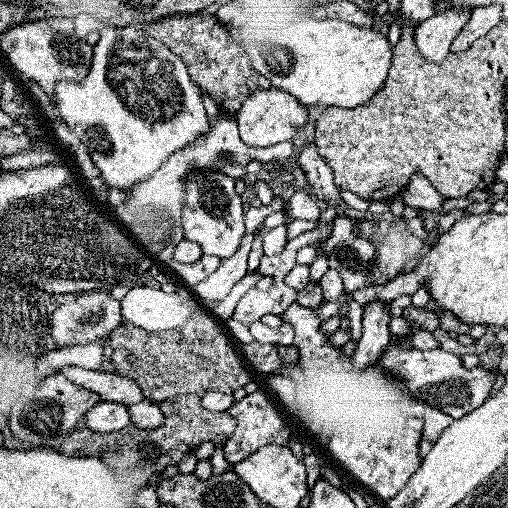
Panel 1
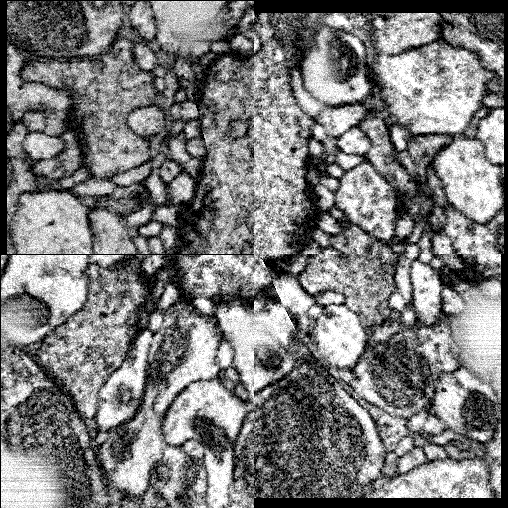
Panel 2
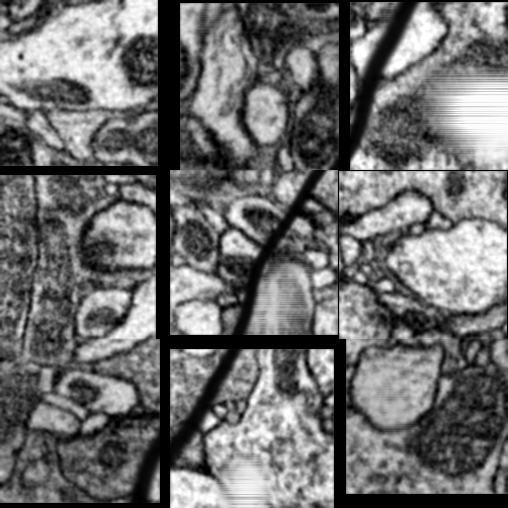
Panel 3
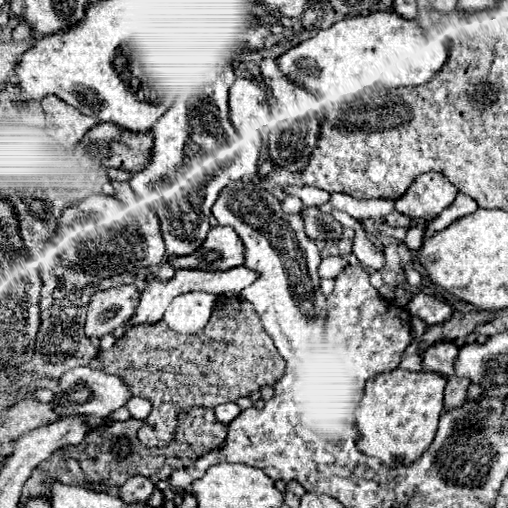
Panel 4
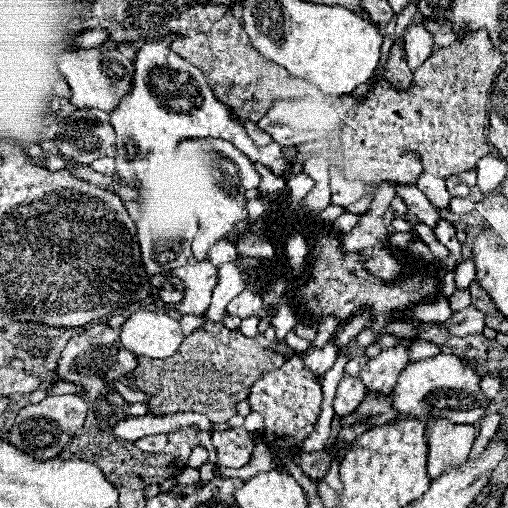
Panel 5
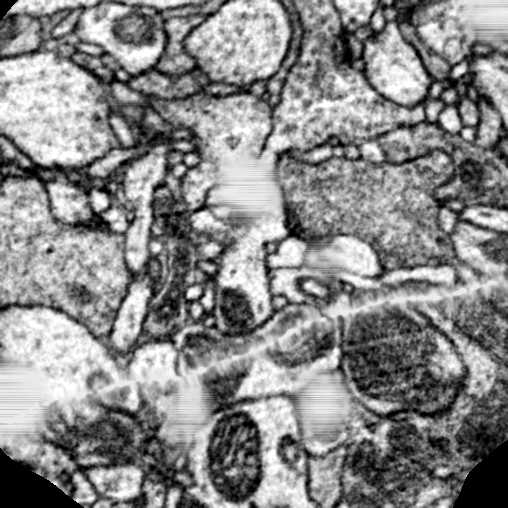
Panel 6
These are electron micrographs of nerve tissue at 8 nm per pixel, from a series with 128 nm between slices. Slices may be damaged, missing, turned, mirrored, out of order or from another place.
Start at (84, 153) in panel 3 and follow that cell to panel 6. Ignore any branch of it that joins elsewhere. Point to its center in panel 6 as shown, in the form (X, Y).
(322, 481)

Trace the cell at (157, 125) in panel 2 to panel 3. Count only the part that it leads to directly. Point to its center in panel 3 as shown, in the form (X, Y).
(410, 207)

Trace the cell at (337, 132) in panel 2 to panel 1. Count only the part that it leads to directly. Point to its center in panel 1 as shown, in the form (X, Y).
(375, 338)

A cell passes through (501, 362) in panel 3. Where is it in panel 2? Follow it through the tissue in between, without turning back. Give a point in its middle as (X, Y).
(335, 71)

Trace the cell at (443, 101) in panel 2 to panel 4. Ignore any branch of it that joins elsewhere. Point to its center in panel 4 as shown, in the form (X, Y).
(397, 421)

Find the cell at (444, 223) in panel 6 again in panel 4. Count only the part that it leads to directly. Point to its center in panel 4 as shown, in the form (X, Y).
(140, 408)

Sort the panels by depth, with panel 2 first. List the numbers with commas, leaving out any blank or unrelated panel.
2, 5, 1, 6, 4, 3

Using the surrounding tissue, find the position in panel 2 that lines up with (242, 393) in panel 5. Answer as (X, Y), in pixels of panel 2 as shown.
(375, 245)

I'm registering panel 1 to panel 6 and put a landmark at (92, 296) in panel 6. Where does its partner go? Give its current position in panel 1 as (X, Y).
(354, 136)

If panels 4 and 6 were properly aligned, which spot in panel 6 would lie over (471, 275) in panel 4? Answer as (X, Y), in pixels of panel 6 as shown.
(84, 114)

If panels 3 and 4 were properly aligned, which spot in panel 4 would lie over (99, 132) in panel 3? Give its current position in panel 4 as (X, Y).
(97, 135)

